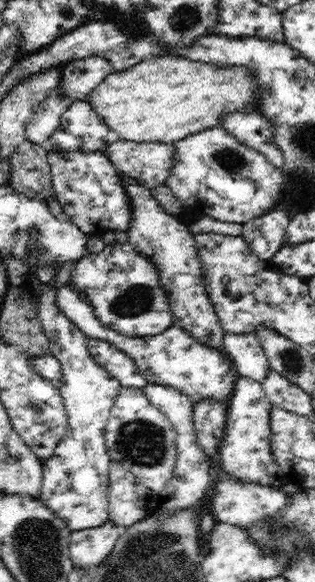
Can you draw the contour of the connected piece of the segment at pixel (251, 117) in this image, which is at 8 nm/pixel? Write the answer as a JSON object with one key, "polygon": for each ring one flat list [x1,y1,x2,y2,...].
{"polygon":[[257,112,227,113,221,119,220,125,227,133,233,134,239,142,263,153,274,167,279,169,284,165,281,148,275,143,273,135,270,135,269,123,261,114]]}

